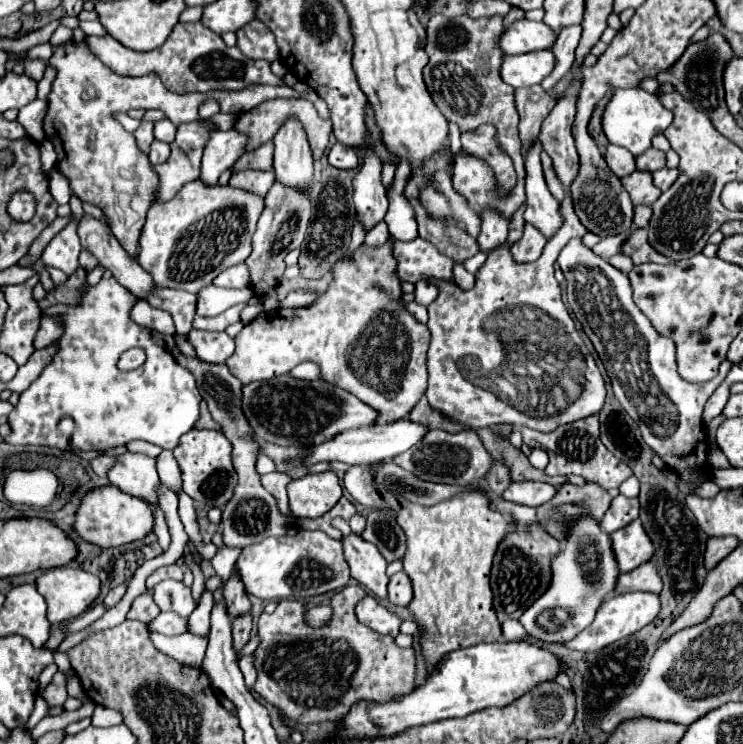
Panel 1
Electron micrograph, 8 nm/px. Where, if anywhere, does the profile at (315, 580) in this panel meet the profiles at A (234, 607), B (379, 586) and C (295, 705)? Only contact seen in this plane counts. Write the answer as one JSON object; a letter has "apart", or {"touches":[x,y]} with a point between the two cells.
{"A":{"touches":[243,584]},"B":{"touches":[345,558]},"C":{"touches":[291,598]}}

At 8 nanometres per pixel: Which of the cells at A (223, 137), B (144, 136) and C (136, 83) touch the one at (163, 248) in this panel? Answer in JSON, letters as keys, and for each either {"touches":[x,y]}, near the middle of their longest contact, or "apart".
{"A":{"touches":[206,184]},"B":"apart","C":{"touches":[142,228]}}

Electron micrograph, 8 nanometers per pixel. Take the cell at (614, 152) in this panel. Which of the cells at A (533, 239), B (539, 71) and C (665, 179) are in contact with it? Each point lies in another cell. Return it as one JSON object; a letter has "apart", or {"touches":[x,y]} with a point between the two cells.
{"A":"apart","B":"apart","C":"apart"}

